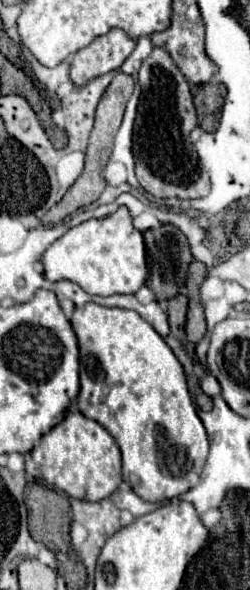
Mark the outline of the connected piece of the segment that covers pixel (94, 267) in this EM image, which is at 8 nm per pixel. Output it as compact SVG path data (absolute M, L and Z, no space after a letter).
M119 207L109 217L89 219L71 227L45 251L41 261L49 281L73 281L89 295L107 297L115 293L137 293L147 279L145 241L141 231L133 227L127 207Z

